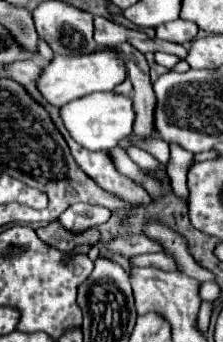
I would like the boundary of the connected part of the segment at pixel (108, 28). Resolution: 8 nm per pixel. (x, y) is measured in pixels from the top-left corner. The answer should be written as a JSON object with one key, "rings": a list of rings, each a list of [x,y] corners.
{"rings":[[[95,17],[95,35],[93,39],[97,41],[97,45],[119,45],[119,43],[129,43],[135,49],[145,54],[150,52],[162,51],[165,53],[177,53],[181,57],[181,61],[172,70],[176,72],[189,71],[189,65],[185,63],[185,55],[187,49],[181,47],[180,44],[157,39],[157,37],[147,37],[145,33],[137,31],[137,29],[129,29],[113,19],[107,17]]]}

